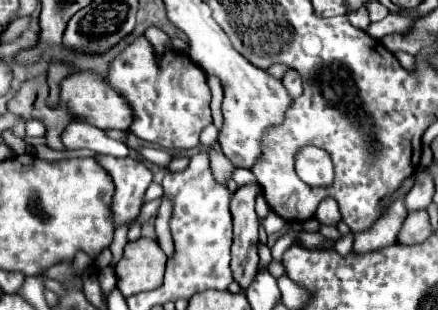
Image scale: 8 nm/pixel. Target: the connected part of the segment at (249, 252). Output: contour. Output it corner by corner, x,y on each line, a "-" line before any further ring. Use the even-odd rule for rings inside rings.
255,185
239,187
231,197
231,215
233,215
233,247
231,247
231,271
233,279
245,291
255,275
259,265
259,217
255,213
255,197
259,189

